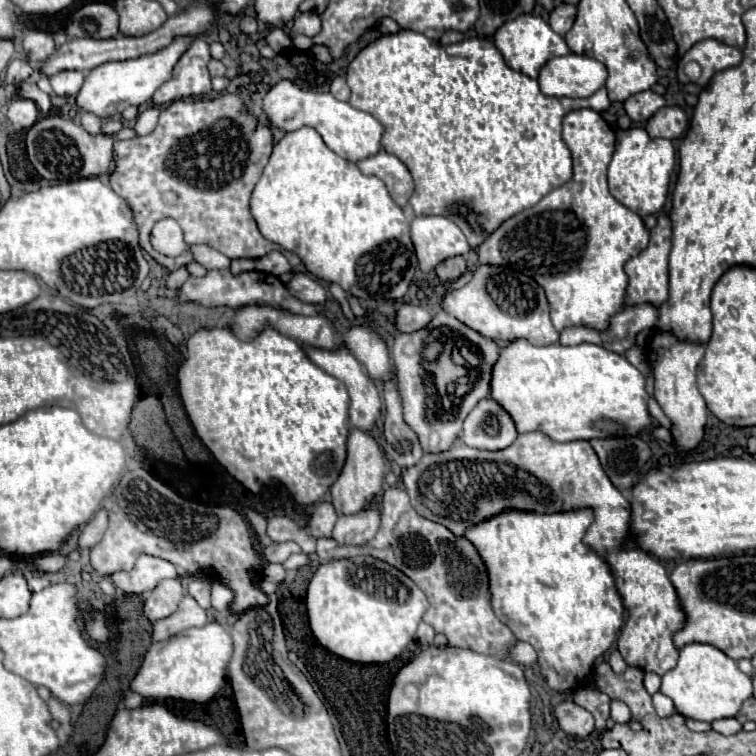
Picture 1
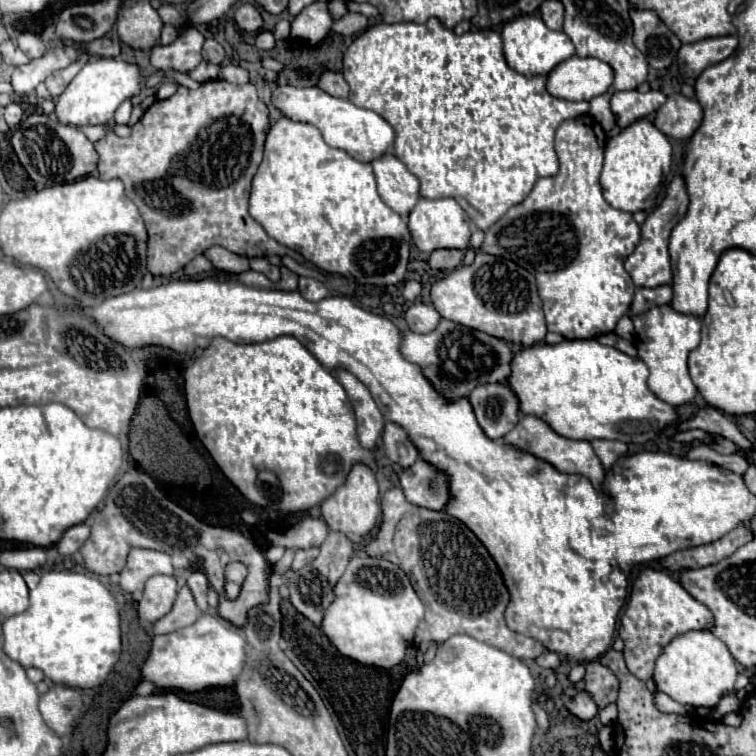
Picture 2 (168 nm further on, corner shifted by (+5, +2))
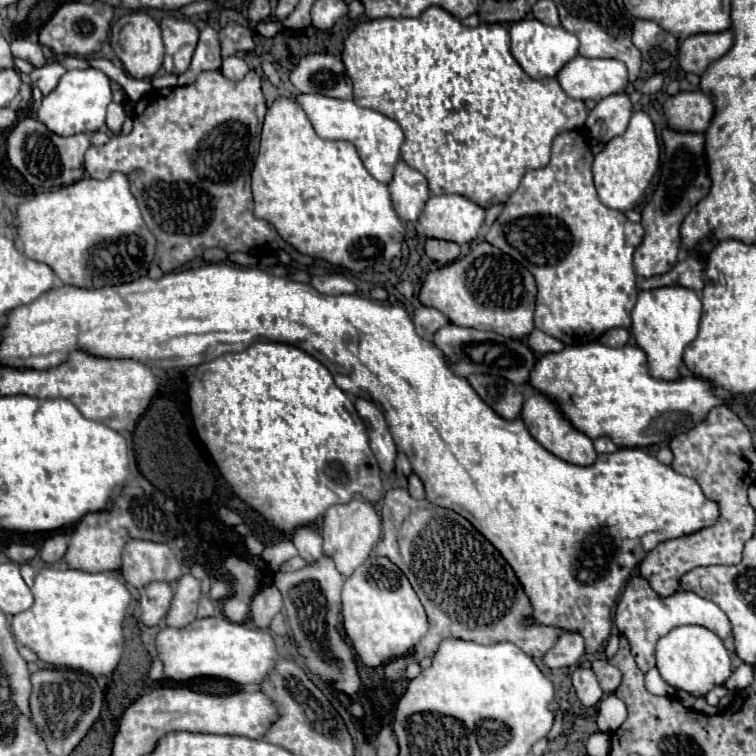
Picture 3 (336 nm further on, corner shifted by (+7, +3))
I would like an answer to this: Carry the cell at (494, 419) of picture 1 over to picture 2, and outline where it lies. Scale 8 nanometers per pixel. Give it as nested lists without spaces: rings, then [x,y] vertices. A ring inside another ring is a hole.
[[[505,382],[477,386],[469,402],[487,438],[499,440],[519,422],[519,400]]]

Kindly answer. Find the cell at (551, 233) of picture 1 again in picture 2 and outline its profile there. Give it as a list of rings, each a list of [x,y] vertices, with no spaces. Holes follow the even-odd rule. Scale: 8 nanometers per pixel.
[[[577,116],[573,120],[561,122],[555,136],[555,152],[559,156],[559,172],[551,178],[539,178],[531,194],[517,206],[513,206],[503,218],[499,218],[487,232],[479,248],[483,254],[513,260],[515,264],[529,270],[539,286],[539,298],[543,300],[543,312],[547,320],[547,330],[563,334],[565,338],[597,338],[601,334],[613,332],[621,316],[629,312],[635,284],[625,272],[623,262],[641,238],[641,228],[633,220],[631,212],[615,210],[601,196],[599,174],[603,166],[607,136],[603,128],[589,116]]]

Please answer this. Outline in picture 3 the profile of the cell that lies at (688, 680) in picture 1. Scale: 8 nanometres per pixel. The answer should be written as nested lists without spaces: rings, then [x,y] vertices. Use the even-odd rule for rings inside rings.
[[[681,625],[669,631],[657,643],[657,669],[661,677],[675,689],[683,689],[695,697],[705,695],[731,675],[731,655],[723,641],[701,625]]]

